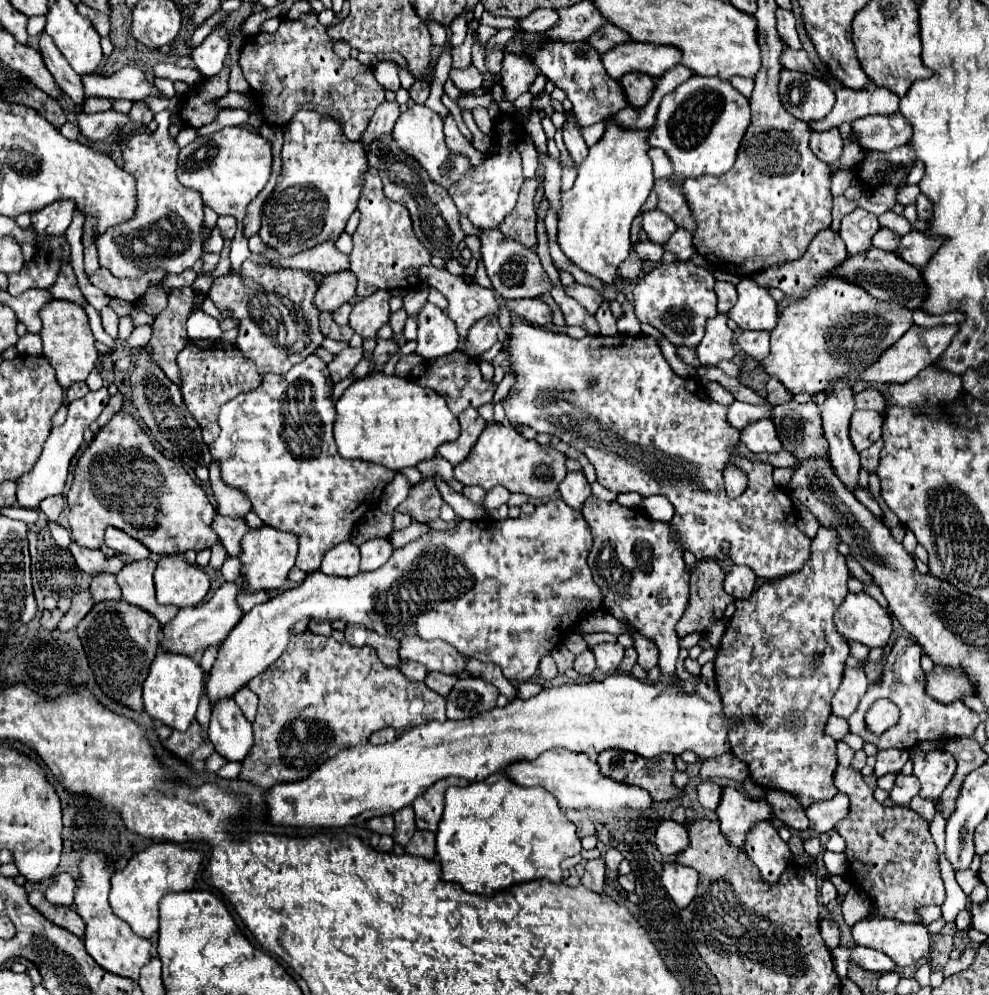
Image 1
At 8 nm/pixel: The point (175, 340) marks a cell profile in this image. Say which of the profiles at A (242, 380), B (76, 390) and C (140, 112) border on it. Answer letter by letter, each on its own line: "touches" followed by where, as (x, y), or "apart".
A: touches (177, 363)
B: apart
C: apart

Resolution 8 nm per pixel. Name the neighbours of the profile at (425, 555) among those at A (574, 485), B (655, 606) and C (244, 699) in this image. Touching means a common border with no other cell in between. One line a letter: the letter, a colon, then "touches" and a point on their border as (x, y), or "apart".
A: touches (566, 504)
B: touches (587, 558)
C: touches (239, 690)

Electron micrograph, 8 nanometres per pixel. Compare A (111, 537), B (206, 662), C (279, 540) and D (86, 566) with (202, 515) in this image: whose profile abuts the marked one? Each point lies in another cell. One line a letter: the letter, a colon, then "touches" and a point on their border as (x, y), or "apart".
A: touches (127, 535)
B: apart
C: apart
D: touches (85, 547)

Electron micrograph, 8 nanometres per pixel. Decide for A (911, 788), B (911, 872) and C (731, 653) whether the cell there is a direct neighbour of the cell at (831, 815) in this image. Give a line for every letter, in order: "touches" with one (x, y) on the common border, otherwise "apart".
A: apart
B: touches (846, 809)
C: touches (821, 800)

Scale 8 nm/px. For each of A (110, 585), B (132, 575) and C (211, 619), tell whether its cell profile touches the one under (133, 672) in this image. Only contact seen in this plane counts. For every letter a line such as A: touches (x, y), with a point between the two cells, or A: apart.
A: touches (108, 600)
B: touches (143, 610)
C: touches (160, 636)

